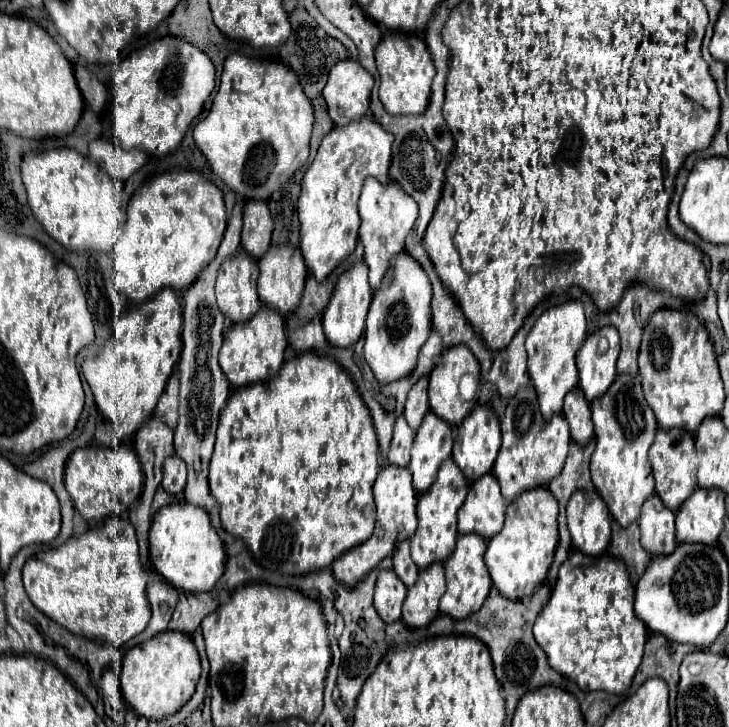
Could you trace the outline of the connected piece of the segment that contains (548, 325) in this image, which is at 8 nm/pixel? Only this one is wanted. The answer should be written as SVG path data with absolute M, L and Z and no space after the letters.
M568 300L564 304L548 308L534 324L526 338L528 352L528 370L536 388L538 404L544 414L544 420L562 412L564 396L578 386L578 368L576 368L576 352L586 340L586 318L582 302Z

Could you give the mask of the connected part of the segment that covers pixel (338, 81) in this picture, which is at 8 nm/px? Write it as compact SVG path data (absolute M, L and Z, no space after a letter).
M342 60L332 66L324 86L328 114L336 126L360 120L370 106L370 90L374 78L356 60Z

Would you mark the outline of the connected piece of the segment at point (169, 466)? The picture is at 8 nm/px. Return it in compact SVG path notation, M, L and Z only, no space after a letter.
M172 456L168 458L168 462L164 462L162 488L168 494L178 494L184 490L184 486L186 486L186 464L178 456Z

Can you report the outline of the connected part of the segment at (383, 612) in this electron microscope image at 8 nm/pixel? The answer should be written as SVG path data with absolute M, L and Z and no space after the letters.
M380 570L374 592L374 608L384 622L400 620L400 608L406 598L406 586L394 574L394 570Z

